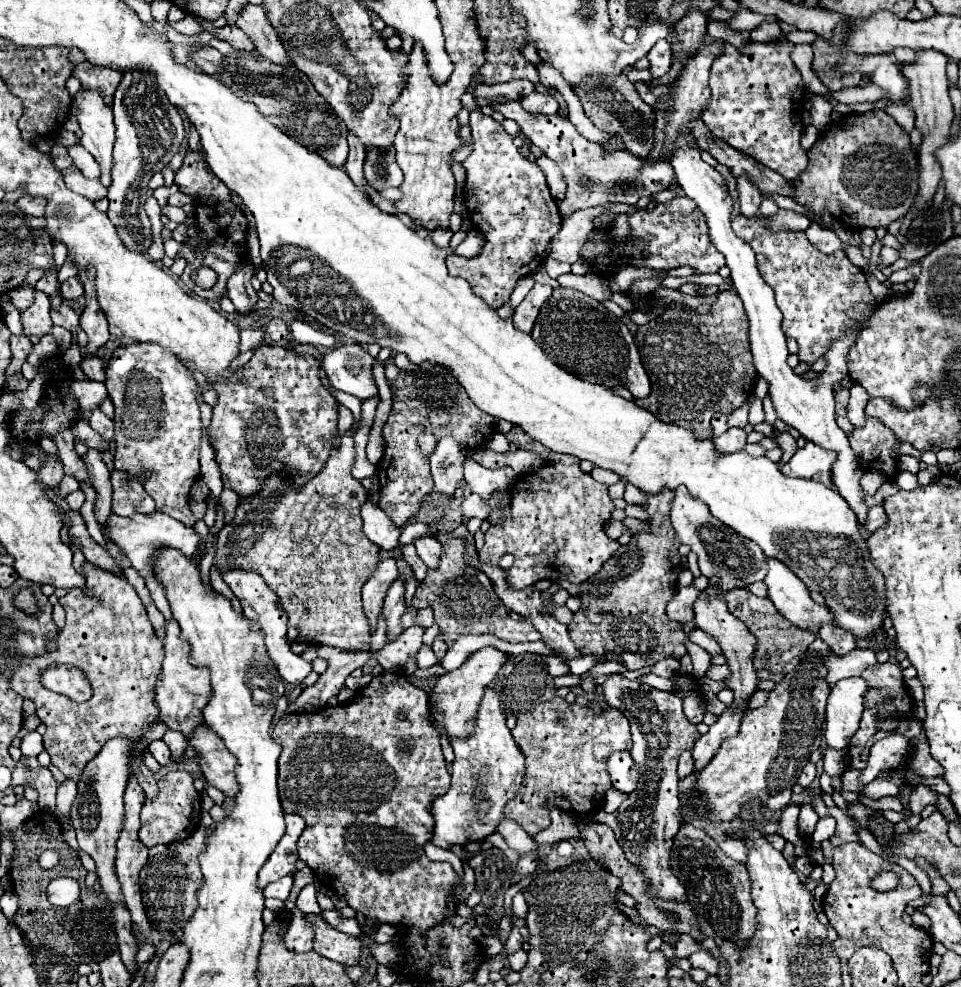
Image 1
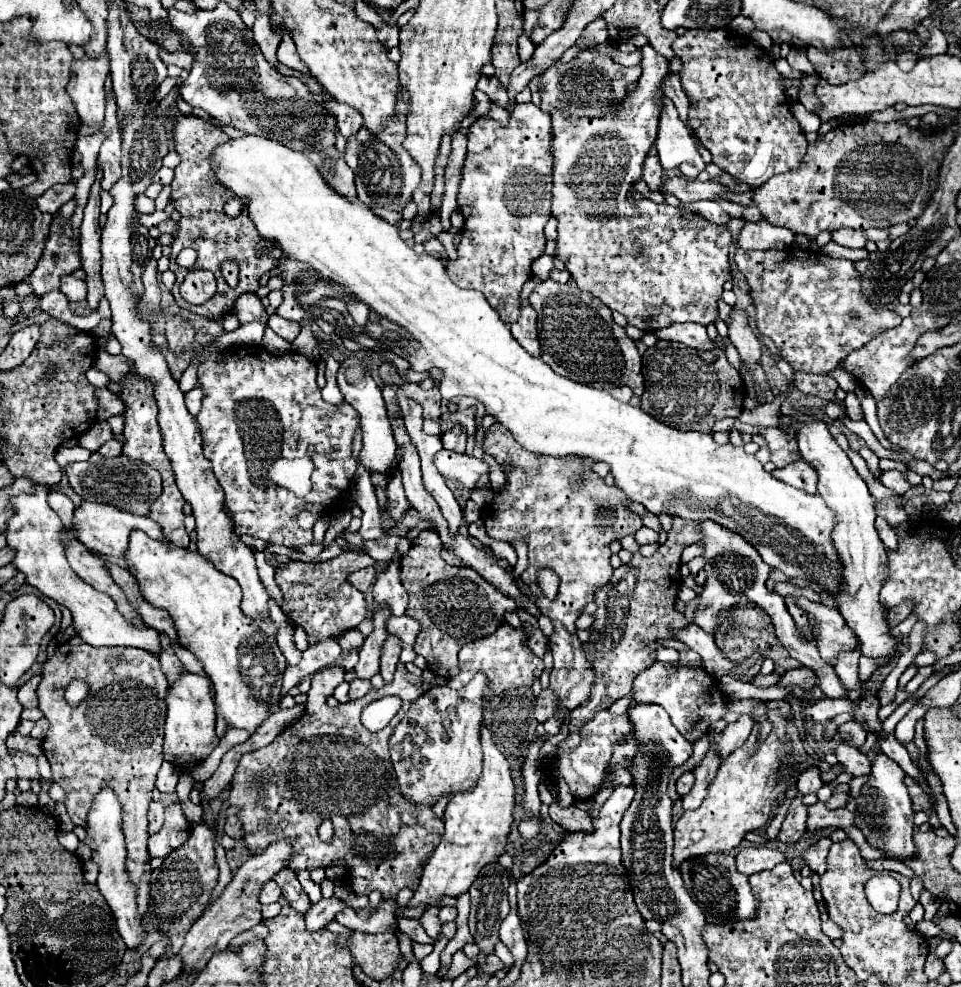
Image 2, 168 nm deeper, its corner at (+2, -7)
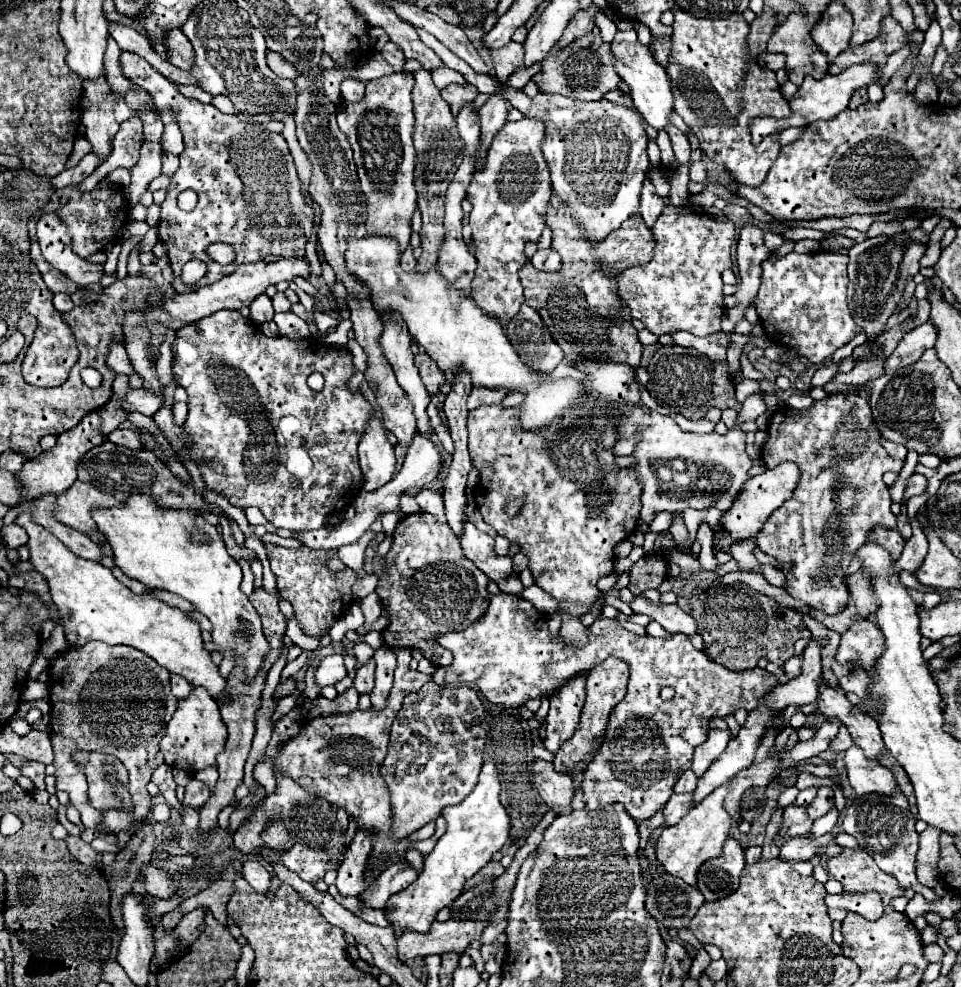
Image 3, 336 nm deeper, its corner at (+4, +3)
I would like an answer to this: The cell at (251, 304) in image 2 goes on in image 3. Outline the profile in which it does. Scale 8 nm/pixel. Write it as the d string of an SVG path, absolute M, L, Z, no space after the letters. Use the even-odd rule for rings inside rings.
M260 295L252 301L250 305L250 319L258 325L266 323L266 321L272 321L274 317L274 309L272 309L272 301L268 295Z

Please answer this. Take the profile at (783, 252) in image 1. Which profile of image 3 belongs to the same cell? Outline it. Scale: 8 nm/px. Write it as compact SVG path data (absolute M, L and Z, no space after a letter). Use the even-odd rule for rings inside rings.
M788 253L762 263L762 285L756 295L756 309L768 337L784 347L796 349L810 363L820 365L836 349L852 341L860 327L846 305L848 257L838 253Z

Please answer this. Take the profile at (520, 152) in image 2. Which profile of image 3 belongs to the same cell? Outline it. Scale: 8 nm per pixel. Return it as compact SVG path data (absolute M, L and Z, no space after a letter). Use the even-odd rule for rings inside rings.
M524 117L514 123L506 123L494 137L486 157L484 171L472 177L468 185L468 199L472 201L470 227L476 241L478 269L472 281L472 299L484 313L496 317L502 327L518 313L524 303L518 271L528 261L524 255L524 243L530 235L540 239L544 225L544 211L550 199L550 171L544 161L540 143L544 139L544 123Z

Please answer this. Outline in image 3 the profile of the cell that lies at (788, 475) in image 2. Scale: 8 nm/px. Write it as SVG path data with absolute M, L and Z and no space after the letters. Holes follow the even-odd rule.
M790 461L778 465L776 469L768 469L762 475L748 479L744 483L744 489L740 491L740 497L736 497L736 503L732 503L732 507L722 515L722 519L718 523L718 531L714 535L714 551L728 553L728 549L734 541L756 539L756 533L764 527L764 523L768 521L772 511L778 509L784 501L788 501L798 479L800 479L800 469ZM720 533L724 533L724 535L720 535Z

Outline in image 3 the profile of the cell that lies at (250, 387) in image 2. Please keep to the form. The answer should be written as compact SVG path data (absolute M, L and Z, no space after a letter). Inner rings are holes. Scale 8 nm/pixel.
M222 309L178 329L172 343L172 369L176 383L188 393L188 419L184 429L192 437L192 453L210 463L202 473L210 489L226 495L240 509L250 505L258 507L272 525L290 531L320 529L330 513L352 505L362 487L358 443L368 417L372 417L372 405L362 393L348 389L348 377L356 373L348 349L324 347L312 337L302 341L266 337L240 311ZM314 371L326 379L322 391L312 391L306 383Z

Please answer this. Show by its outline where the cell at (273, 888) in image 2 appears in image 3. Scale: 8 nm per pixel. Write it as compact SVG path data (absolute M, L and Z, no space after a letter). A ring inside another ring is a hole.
M248 859L244 861L242 869L240 869L242 877L258 891L258 893L266 893L270 887L270 873L264 867L264 863L256 861L256 859Z

